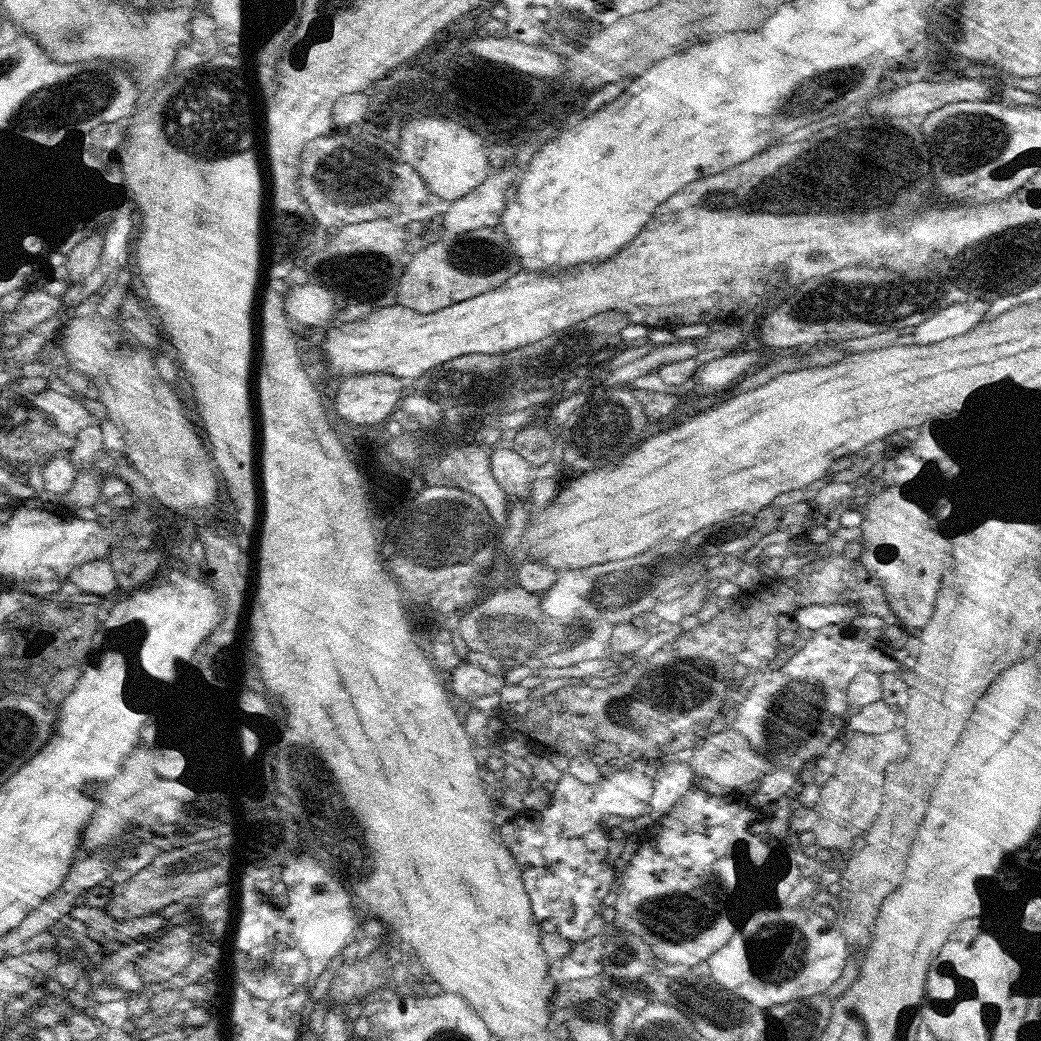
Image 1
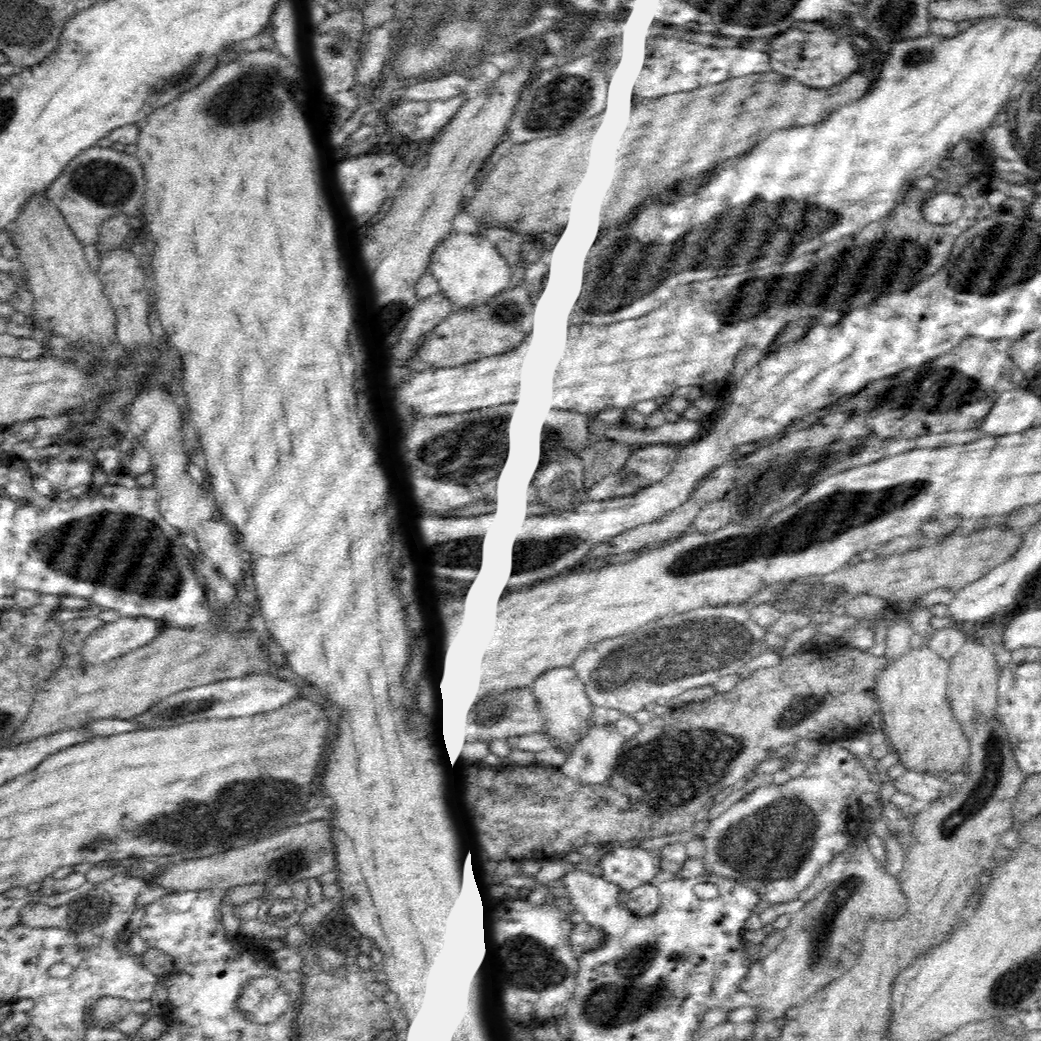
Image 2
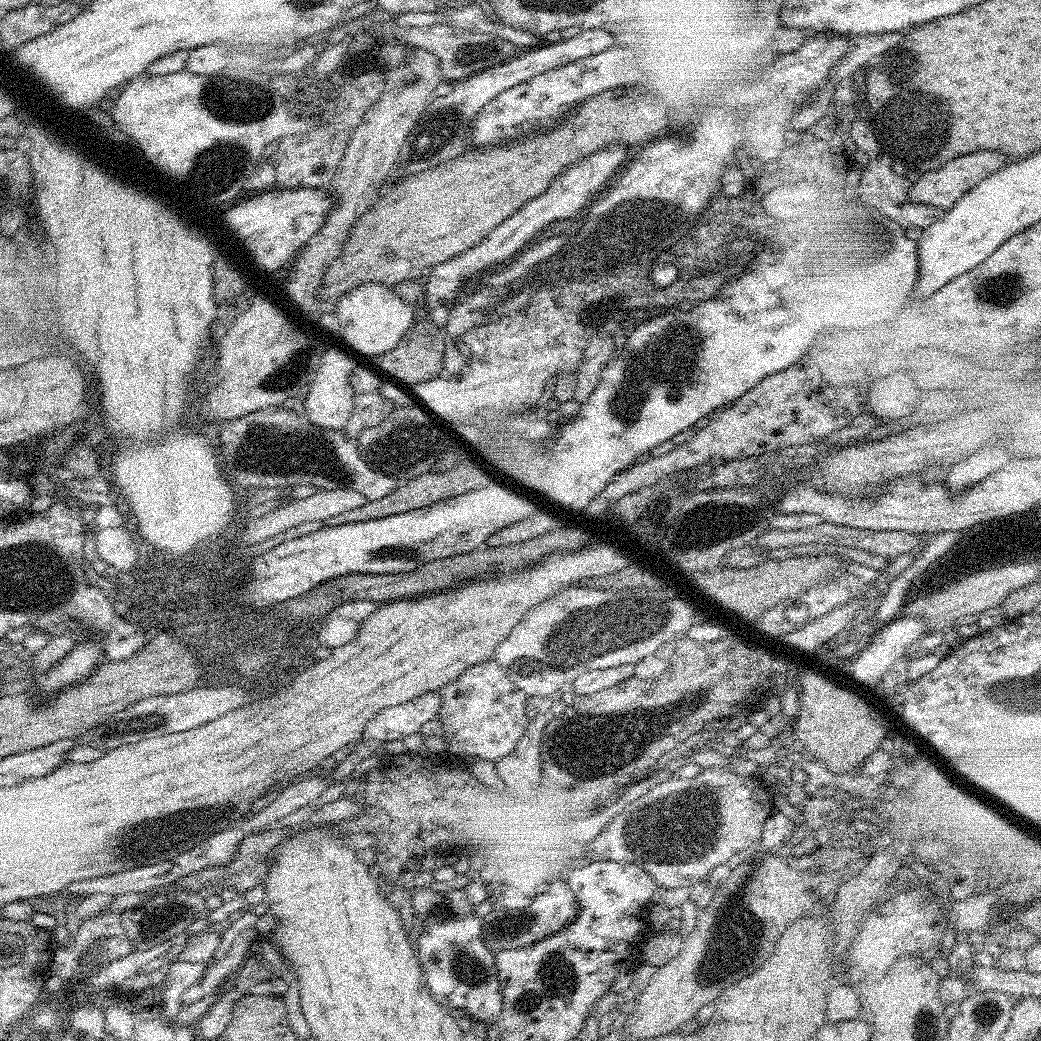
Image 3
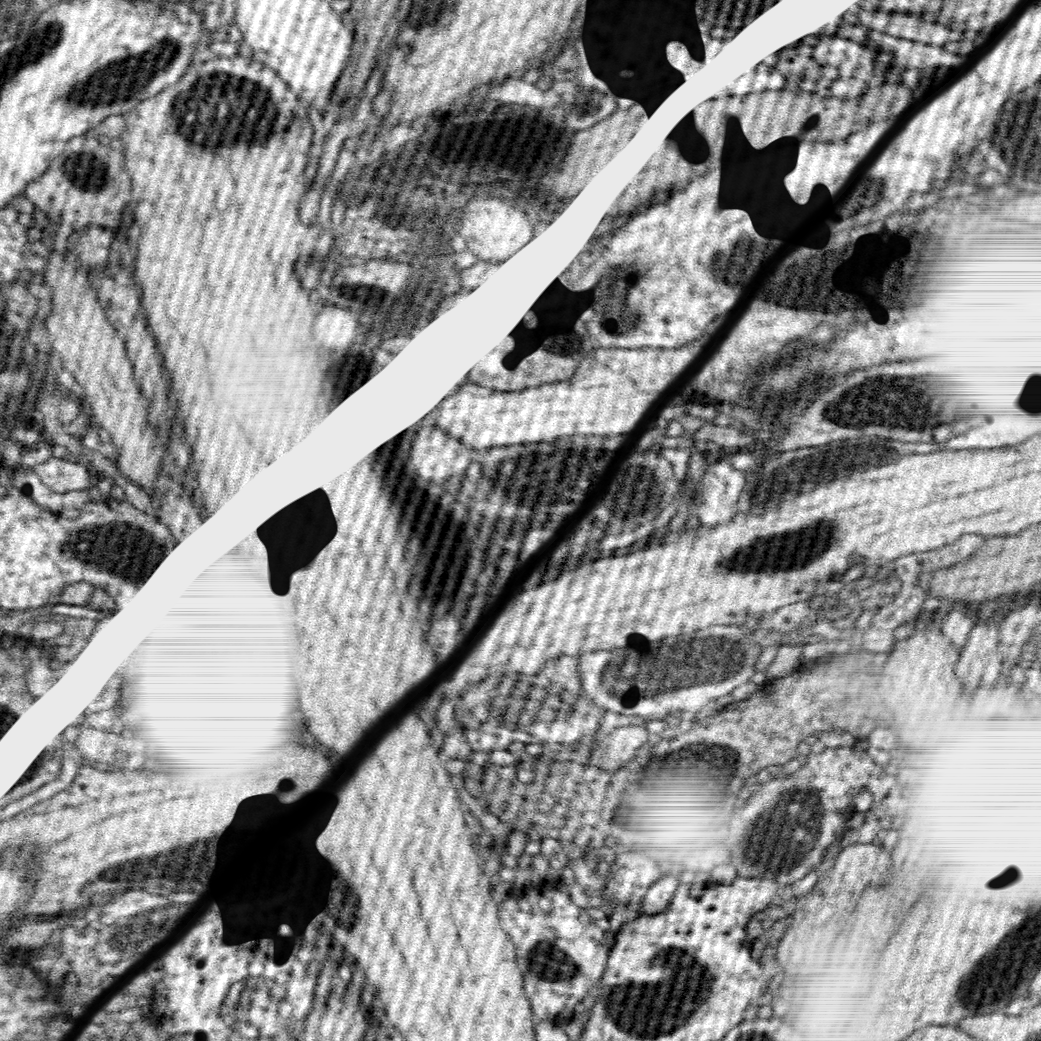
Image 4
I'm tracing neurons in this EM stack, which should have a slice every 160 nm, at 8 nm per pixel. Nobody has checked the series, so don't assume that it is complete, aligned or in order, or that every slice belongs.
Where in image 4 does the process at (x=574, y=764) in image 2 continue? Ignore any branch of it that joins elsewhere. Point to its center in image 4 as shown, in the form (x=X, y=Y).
(x=618, y=748)

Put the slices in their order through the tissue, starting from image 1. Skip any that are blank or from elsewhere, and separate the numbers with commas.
1, 4, 2, 3

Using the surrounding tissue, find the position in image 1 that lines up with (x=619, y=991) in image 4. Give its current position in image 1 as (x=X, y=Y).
(x=633, y=906)

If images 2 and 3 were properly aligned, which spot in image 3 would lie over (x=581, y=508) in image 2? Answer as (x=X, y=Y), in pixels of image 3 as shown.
(x=489, y=491)

